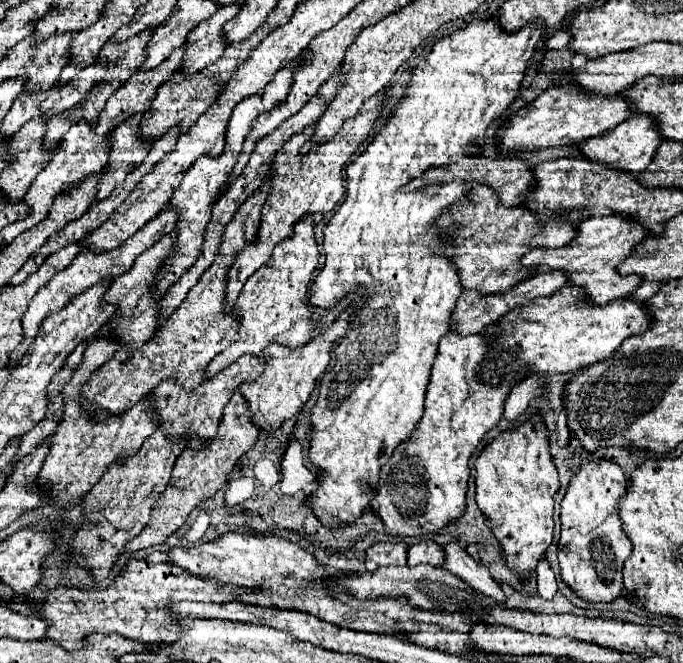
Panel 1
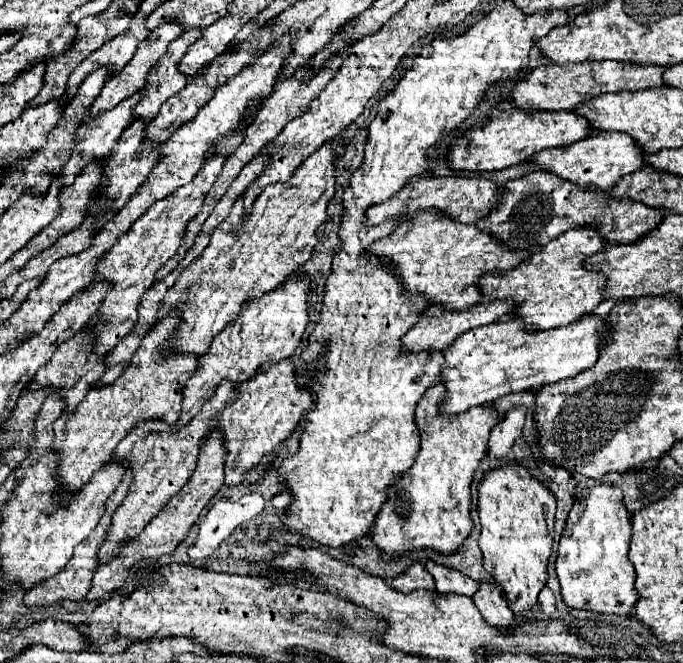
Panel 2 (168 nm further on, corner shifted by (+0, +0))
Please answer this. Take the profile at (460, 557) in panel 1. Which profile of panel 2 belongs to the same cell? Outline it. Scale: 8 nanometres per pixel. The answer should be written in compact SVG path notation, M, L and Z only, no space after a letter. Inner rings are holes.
M480 582L474 602L488 624L494 624L498 628L514 624L514 612L508 608L506 598L498 586L490 582Z

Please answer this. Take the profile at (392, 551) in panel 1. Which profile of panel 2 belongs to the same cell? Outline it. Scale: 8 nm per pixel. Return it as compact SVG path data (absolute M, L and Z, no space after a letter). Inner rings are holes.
M412 562L404 570L404 574L400 574L396 578L388 578L388 586L392 586L394 590L404 590L404 592L412 592L418 588L434 590L434 580L420 562Z

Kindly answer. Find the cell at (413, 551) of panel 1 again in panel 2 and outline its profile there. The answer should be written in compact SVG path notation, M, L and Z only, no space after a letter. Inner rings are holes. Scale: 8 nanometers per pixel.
M432 560L424 562L424 568L434 576L436 582L436 590L438 592L454 592L454 594L464 594L464 596L474 596L474 592L478 590L478 582L460 574L454 568L436 564Z

